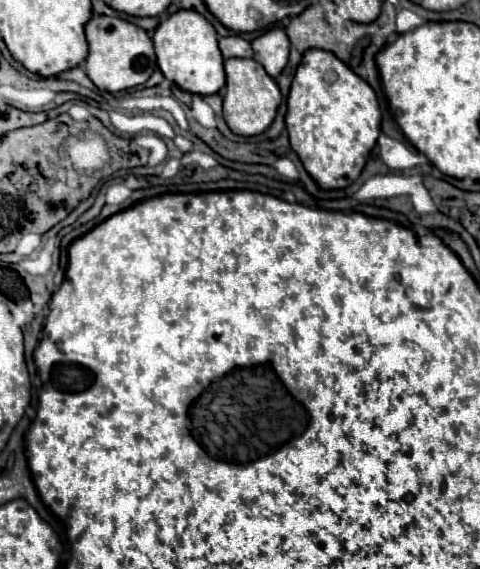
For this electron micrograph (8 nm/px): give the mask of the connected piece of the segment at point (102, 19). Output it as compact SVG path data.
M94 16L86 24L86 40L90 46L88 58L84 62L88 78L106 92L120 92L144 84L152 72L158 68L152 38L148 32L132 22L110 16Z

